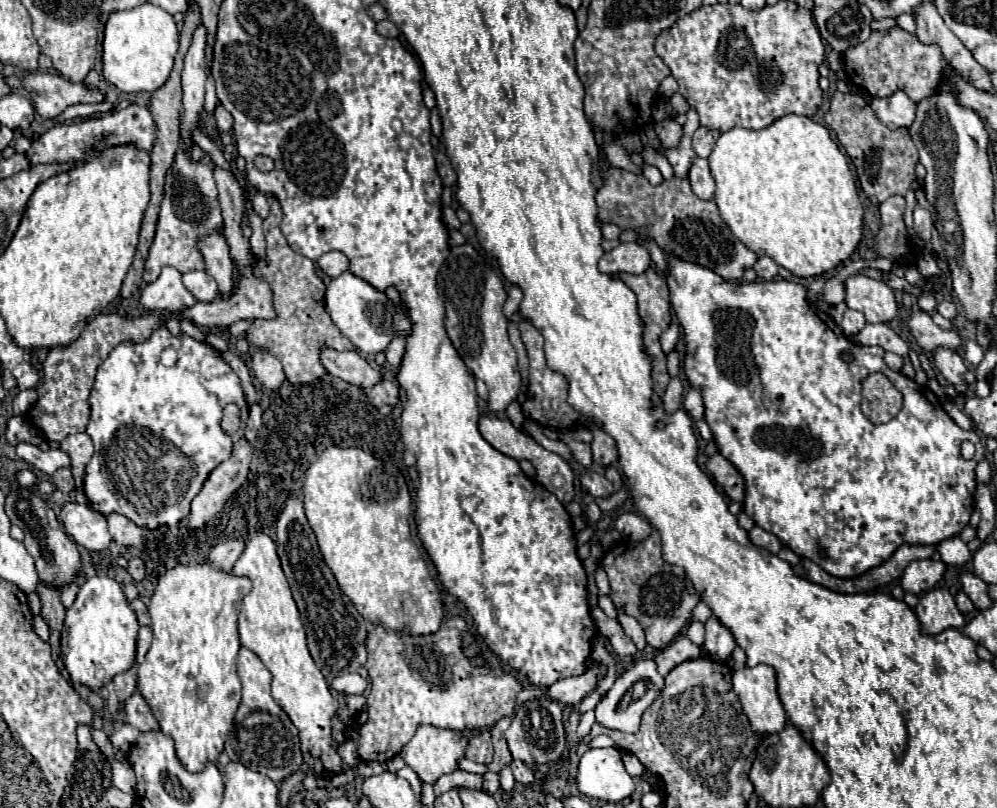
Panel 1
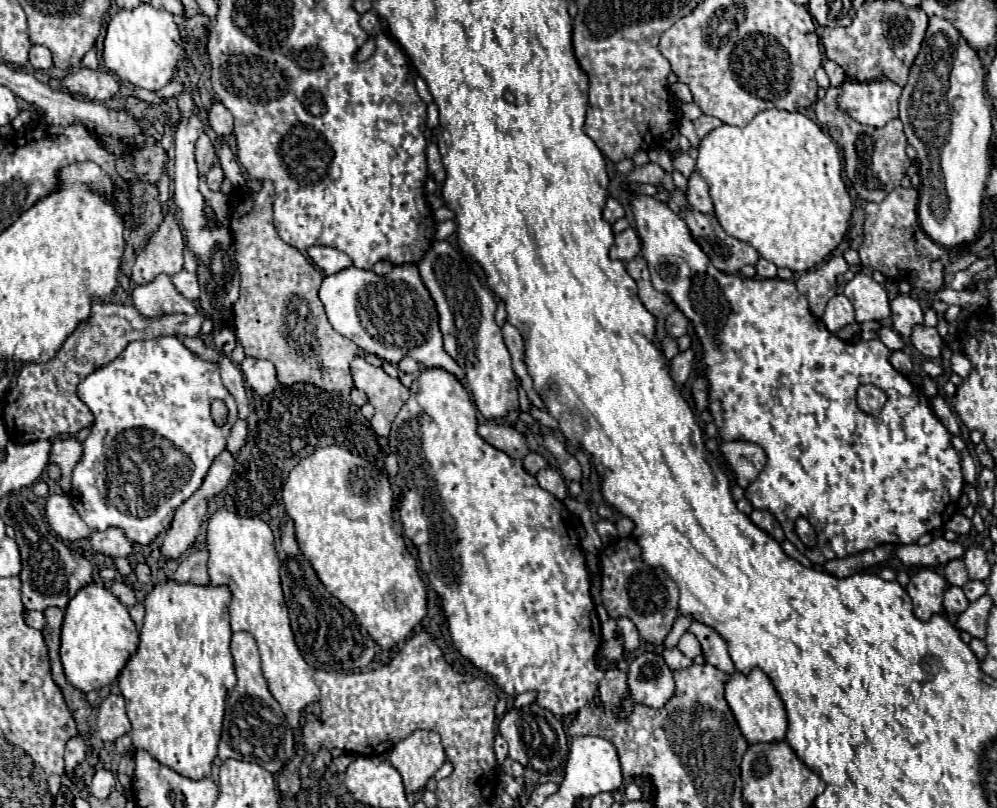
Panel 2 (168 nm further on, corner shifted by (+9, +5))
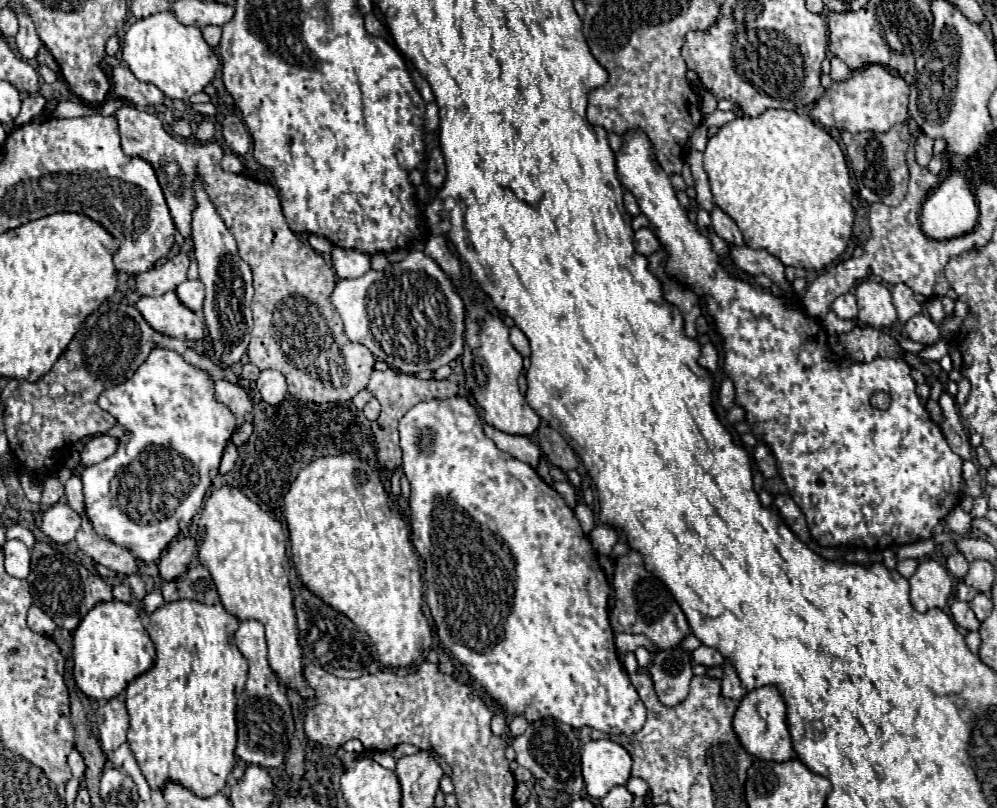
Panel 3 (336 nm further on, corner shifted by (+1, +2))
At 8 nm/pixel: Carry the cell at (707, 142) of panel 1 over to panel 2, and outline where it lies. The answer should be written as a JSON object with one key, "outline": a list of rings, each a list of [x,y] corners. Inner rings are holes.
{"outline":[[[700,115],[696,121],[694,121],[694,127],[696,127],[696,135],[702,139],[704,135],[708,135],[712,129],[720,127],[722,121],[718,117],[710,117],[710,115]]]}

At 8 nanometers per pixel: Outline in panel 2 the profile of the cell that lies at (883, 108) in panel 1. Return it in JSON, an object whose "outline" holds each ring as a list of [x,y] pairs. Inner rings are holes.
{"outline":[[[844,81],[842,91],[838,95],[838,109],[844,111],[848,117],[862,125],[872,125],[872,127],[884,127],[890,119],[898,117],[898,97],[902,89],[888,81],[870,81],[870,83],[858,83],[858,81]]]}

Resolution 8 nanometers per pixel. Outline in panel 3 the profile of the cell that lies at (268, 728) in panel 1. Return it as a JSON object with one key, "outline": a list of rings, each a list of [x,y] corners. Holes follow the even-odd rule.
{"outline":[[[256,620],[240,622],[234,638],[236,638],[238,650],[248,660],[248,666],[250,666],[248,682],[246,682],[248,696],[244,704],[238,704],[238,712],[236,712],[236,724],[238,724],[236,758],[240,758],[246,764],[278,768],[290,752],[290,740],[294,734],[294,718],[290,712],[290,702],[286,698],[286,692],[282,692],[276,674],[268,666],[264,626]]]}

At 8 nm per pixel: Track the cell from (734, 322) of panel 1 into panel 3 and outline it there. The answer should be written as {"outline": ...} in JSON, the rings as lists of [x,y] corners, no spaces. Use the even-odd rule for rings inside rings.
{"outline":[[[630,132],[624,136],[622,148],[616,154],[616,168],[618,168],[618,178],[622,182],[622,186],[626,190],[630,190],[636,196],[636,202],[642,210],[642,214],[648,218],[648,228],[652,228],[652,232],[656,232],[656,238],[660,240],[662,248],[668,250],[668,260],[666,260],[666,272],[668,276],[672,276],[672,280],[676,280],[676,284],[690,288],[692,292],[696,292],[696,296],[700,296],[706,302],[706,310],[714,320],[714,328],[722,340],[722,350],[724,350],[724,372],[728,374],[728,378],[734,382],[736,388],[736,404],[742,406],[746,410],[746,422],[752,428],[752,434],[758,438],[758,442],[766,444],[770,450],[774,450],[774,460],[776,460],[776,478],[766,480],[764,488],[772,494],[790,494],[792,500],[798,504],[798,508],[804,512],[808,528],[812,538],[820,544],[820,546],[882,546],[882,544],[912,544],[912,542],[920,542],[920,540],[928,540],[932,536],[932,530],[938,522],[946,520],[946,516],[962,502],[962,494],[964,494],[964,478],[962,478],[962,458],[958,454],[954,454],[940,430],[940,426],[930,418],[926,404],[920,400],[920,396],[916,394],[916,382],[910,376],[910,366],[904,360],[896,360],[896,358],[876,358],[872,362],[854,362],[850,366],[840,366],[836,362],[832,362],[832,350],[828,344],[828,334],[826,328],[822,324],[818,324],[816,318],[808,316],[804,312],[804,308],[796,302],[792,302],[792,298],[786,298],[782,294],[774,294],[762,288],[754,288],[752,284],[730,276],[722,264],[720,264],[720,256],[714,252],[710,240],[700,232],[700,228],[696,224],[692,224],[686,216],[686,210],[680,206],[680,202],[676,200],[674,188],[670,184],[668,174],[660,168],[660,164],[654,158],[654,150],[648,142],[648,138],[642,132]],[[870,390],[882,390],[886,394],[892,396],[890,408],[888,410],[878,410],[870,406]]]}

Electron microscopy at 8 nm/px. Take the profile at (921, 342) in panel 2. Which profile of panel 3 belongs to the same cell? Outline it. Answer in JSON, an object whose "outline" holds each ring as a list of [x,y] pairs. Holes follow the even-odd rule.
{"outline":[[[918,314],[918,316],[910,318],[904,328],[906,328],[908,338],[912,338],[914,342],[918,342],[918,344],[922,344],[922,346],[932,346],[932,344],[936,344],[938,338],[940,338],[940,330],[938,330],[938,326],[930,320],[928,314]]]}

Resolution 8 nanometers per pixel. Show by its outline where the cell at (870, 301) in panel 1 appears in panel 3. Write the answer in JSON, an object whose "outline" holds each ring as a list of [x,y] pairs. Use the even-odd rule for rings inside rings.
{"outline":[[[866,280],[866,282],[858,284],[856,300],[858,300],[858,308],[860,308],[858,320],[868,326],[886,328],[898,320],[896,308],[892,304],[892,294],[880,282]]]}

